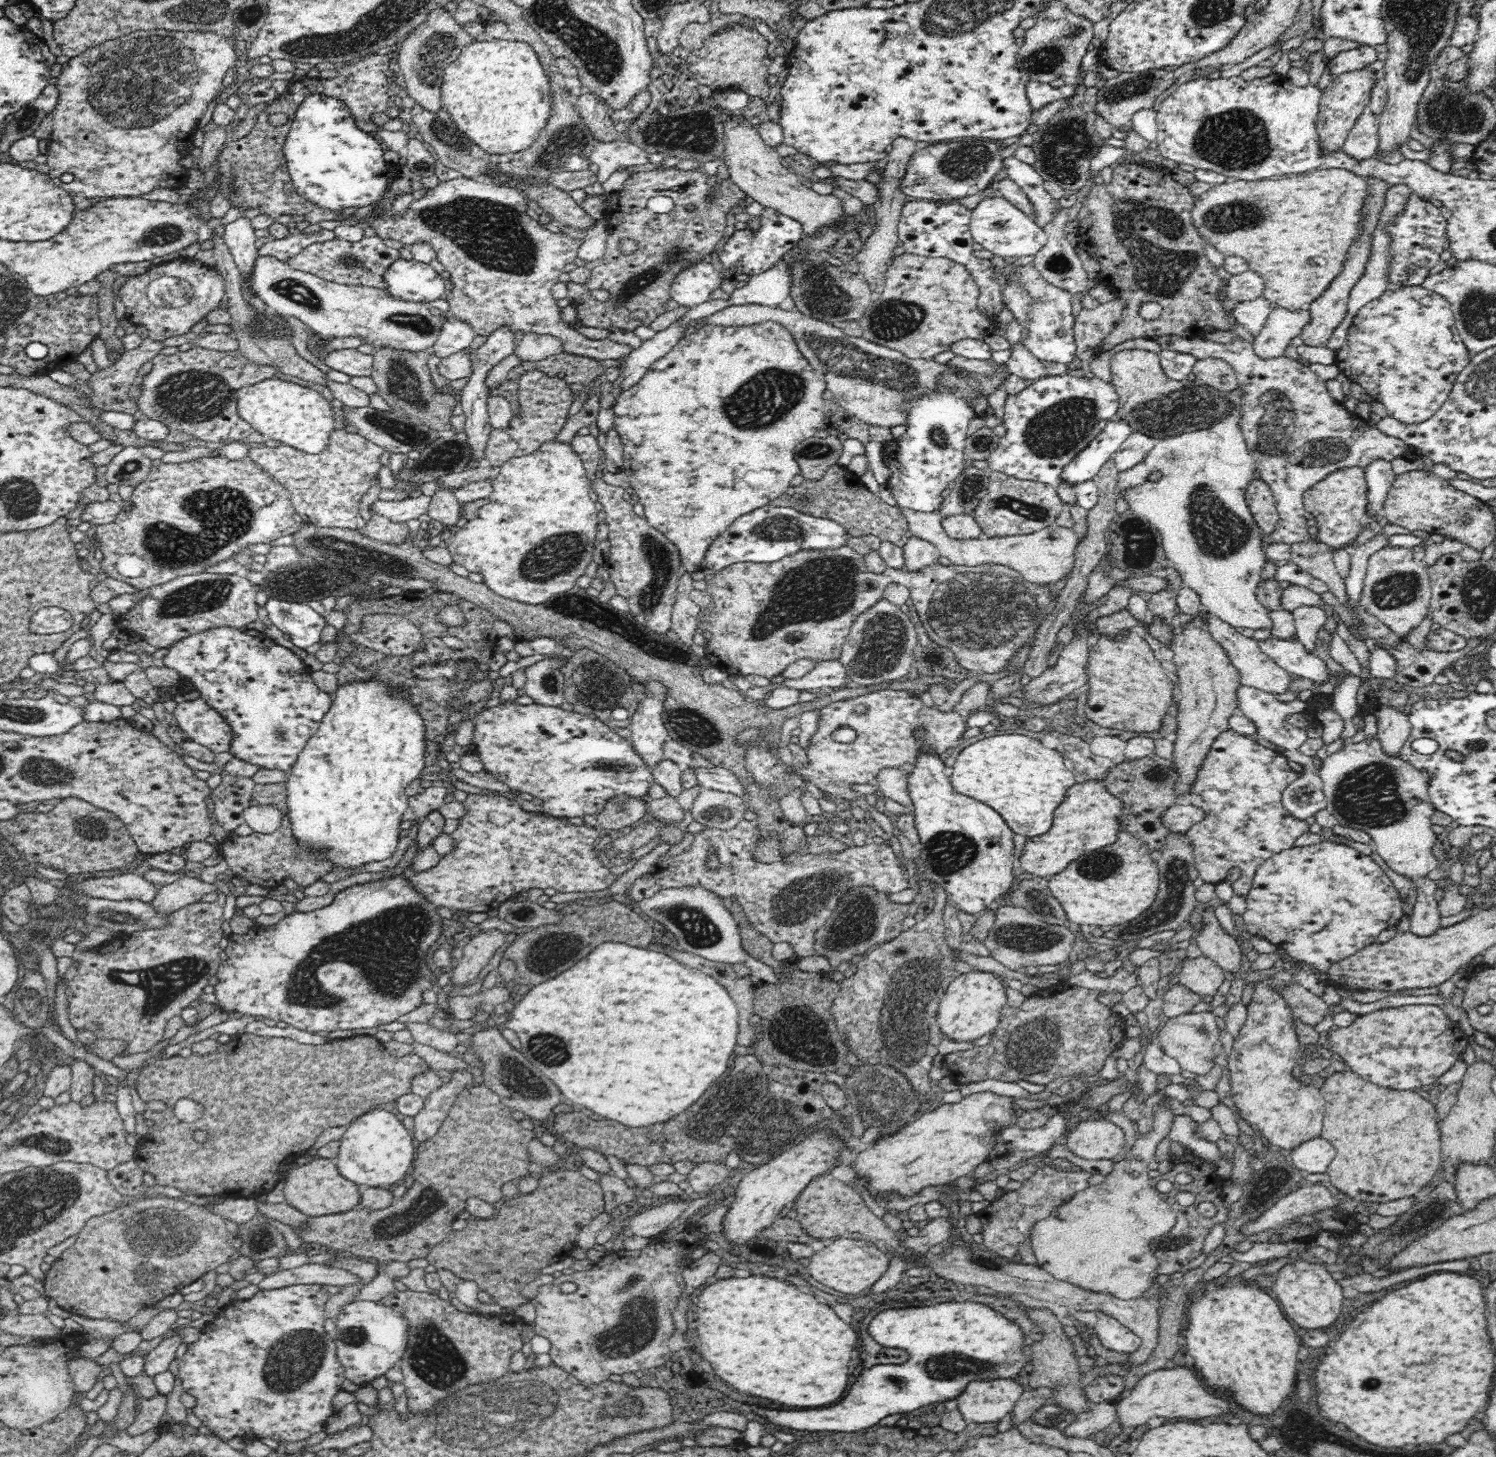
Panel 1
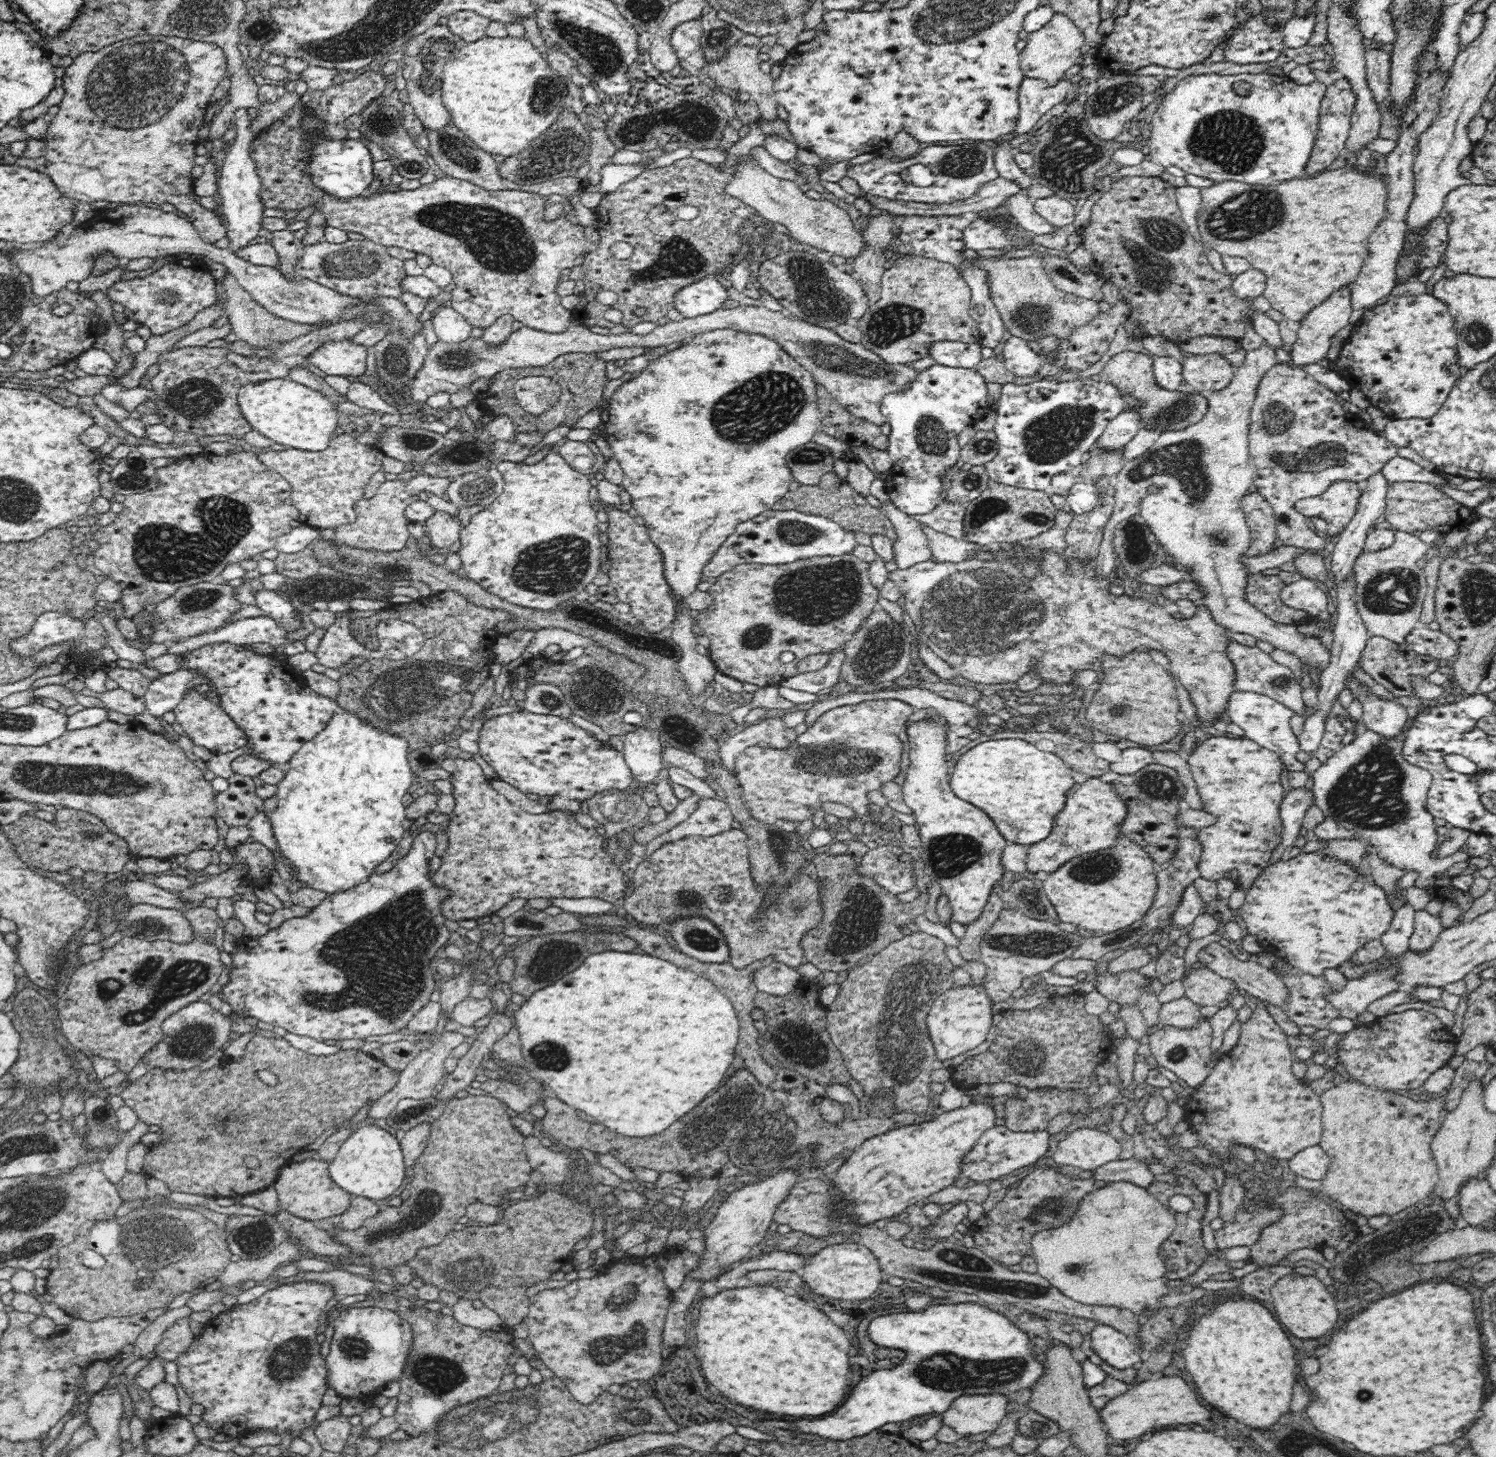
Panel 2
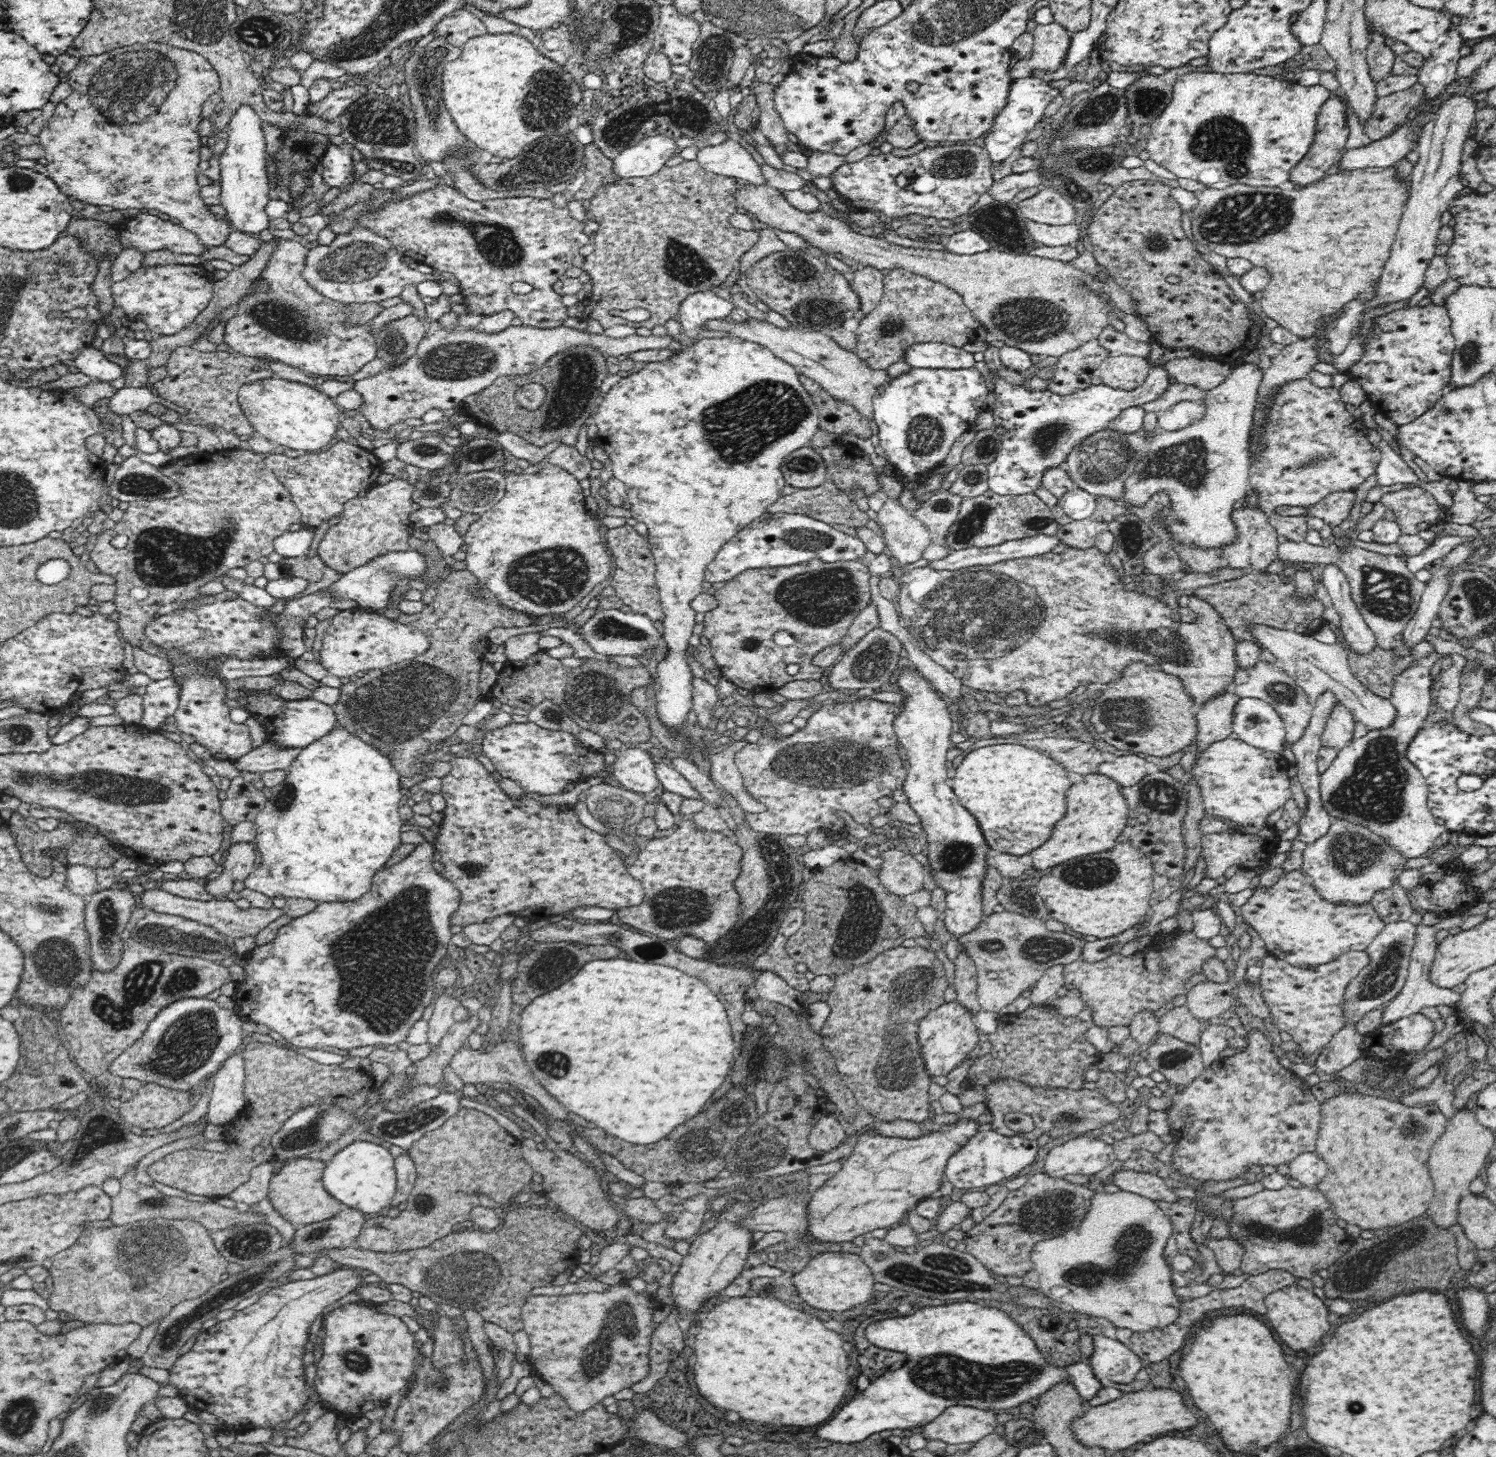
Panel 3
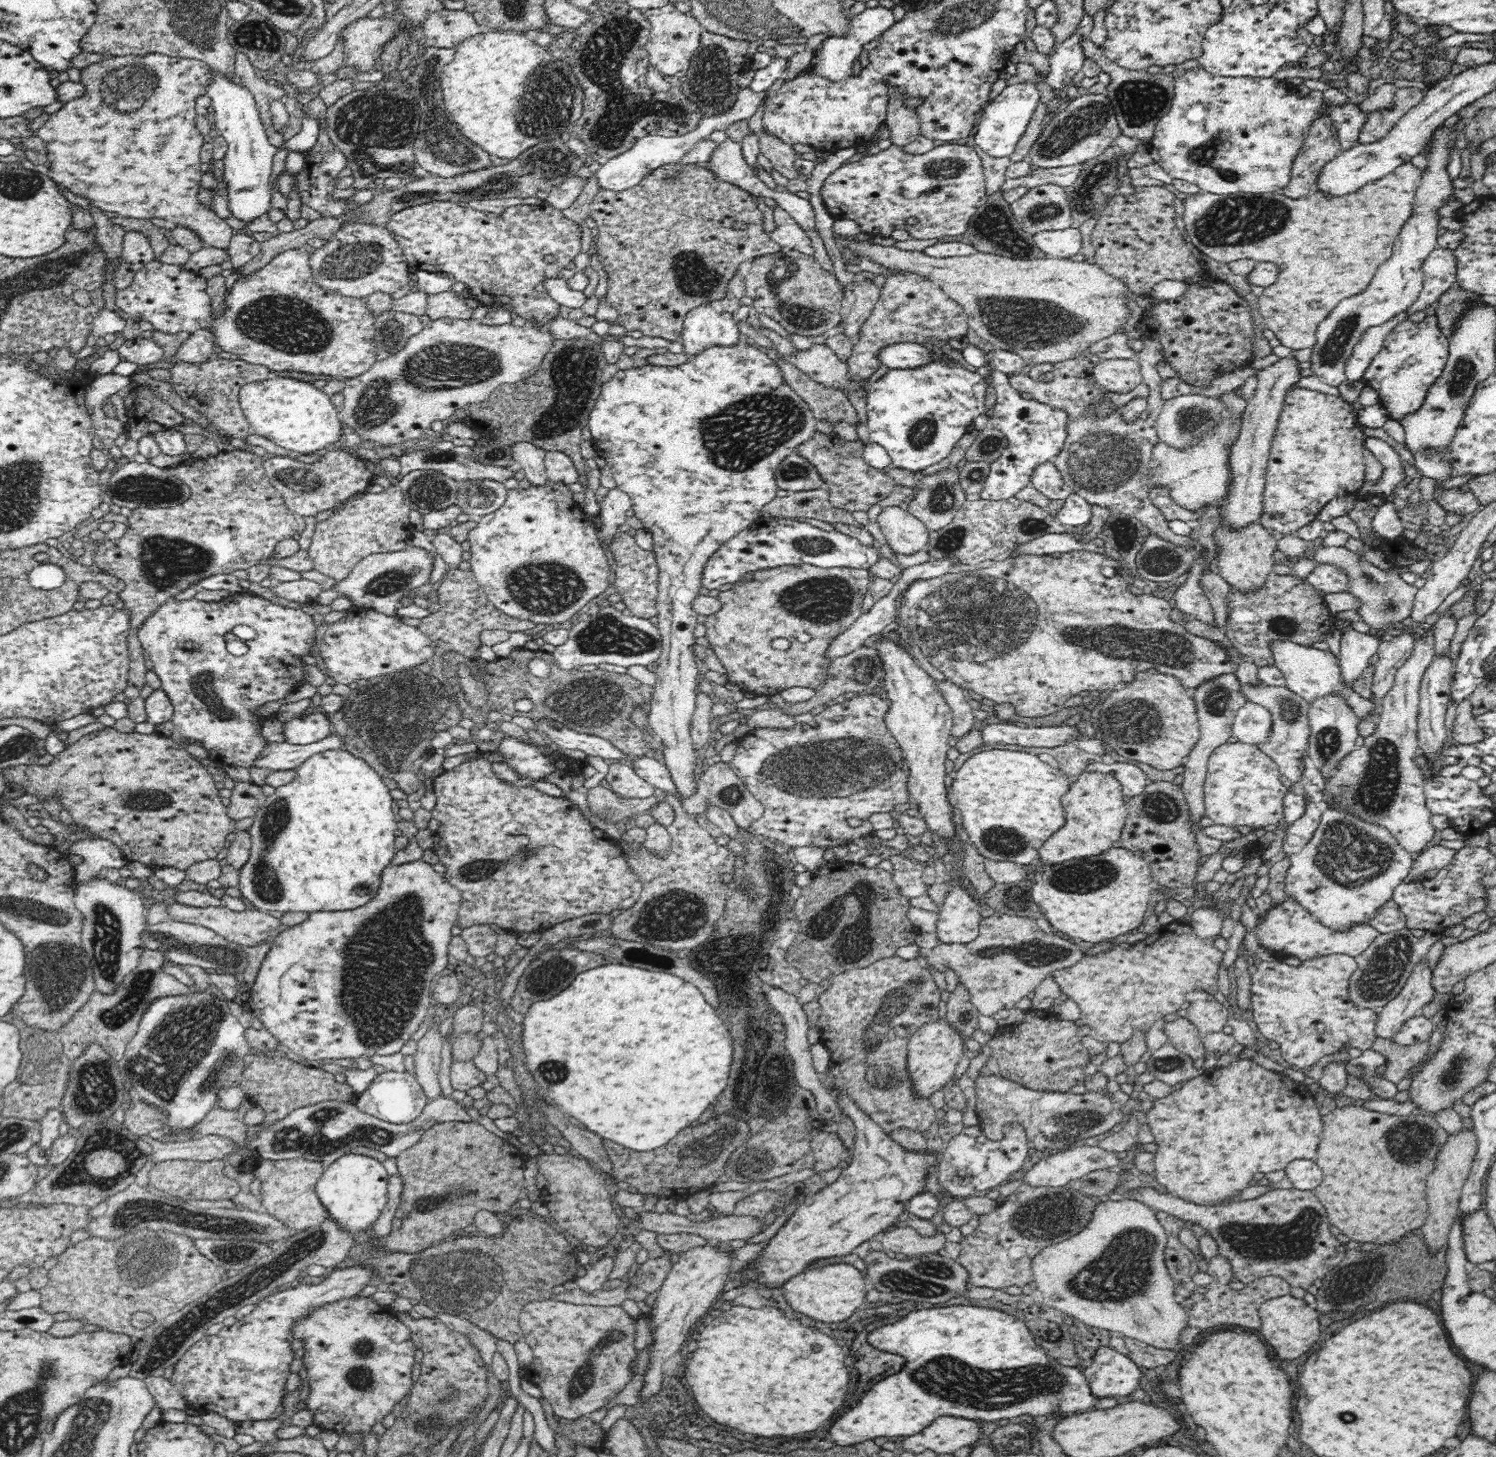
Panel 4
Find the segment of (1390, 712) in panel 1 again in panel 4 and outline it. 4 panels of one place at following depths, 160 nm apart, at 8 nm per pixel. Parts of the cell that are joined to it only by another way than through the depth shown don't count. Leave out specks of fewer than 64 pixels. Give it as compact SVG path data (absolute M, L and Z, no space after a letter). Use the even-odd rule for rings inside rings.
M1228 392L1228 394L1222 395L1221 399L1229 408L1227 412L1229 415L1223 418L1218 429L1214 429L1213 433L1206 433L1202 438L1199 438L1193 447L1178 450L1160 442L1153 446L1151 458L1153 464L1150 467L1150 475L1152 472L1156 474L1156 470L1152 470L1155 466L1160 468L1157 485L1168 488L1176 504L1188 510L1216 509L1218 502L1228 494L1228 486L1230 486L1230 471L1228 471L1230 446L1234 442L1234 438L1238 436L1240 416L1242 416L1247 403L1242 398L1237 398L1235 392ZM1276 641L1272 643L1272 653L1275 666L1285 676L1286 689L1298 694L1305 701L1310 703L1317 698L1326 696L1326 694L1335 692L1335 694L1343 696L1359 720L1366 719L1365 716L1368 716L1374 710L1374 703L1372 701L1362 698L1362 696L1354 691L1353 687L1348 687L1342 681L1339 658L1336 658L1330 652L1322 652L1322 650L1315 650L1312 647L1306 648L1290 641Z

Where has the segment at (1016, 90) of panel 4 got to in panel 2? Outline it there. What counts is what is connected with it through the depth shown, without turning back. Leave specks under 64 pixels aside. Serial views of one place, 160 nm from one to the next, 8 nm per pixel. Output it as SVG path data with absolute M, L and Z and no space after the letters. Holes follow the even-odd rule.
M1024 77L1018 88L1020 113L1019 122L1011 133L1014 138L1030 132L1043 115L1066 98L1068 92L1070 84L1065 79L1050 86L1045 80ZM1001 138L996 141L998 146L993 150L993 159L999 177L1006 178L1022 187L1022 192L1034 183L1033 179L1022 171L1016 161L1015 154L1012 153L1011 140Z

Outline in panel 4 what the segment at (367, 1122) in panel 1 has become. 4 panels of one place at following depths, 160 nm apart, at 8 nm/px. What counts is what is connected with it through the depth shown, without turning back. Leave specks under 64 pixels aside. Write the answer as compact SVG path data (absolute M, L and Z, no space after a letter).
M348 1153L325 1167L315 1184L315 1191L328 1212L328 1218L336 1222L342 1231L353 1235L362 1230L368 1232L371 1224L380 1216L387 1204L388 1180L388 1174L378 1160Z

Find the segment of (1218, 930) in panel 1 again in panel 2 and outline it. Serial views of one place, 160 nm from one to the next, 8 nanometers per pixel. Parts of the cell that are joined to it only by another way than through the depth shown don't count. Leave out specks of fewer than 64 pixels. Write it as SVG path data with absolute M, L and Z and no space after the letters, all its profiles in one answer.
M1218 942L1208 944L1200 950L1197 960L1221 977L1232 979L1236 989L1241 988L1263 1002L1267 1001L1280 1007L1284 1006L1288 998L1286 985L1272 969L1251 959L1240 961L1232 955L1228 947L1221 946Z

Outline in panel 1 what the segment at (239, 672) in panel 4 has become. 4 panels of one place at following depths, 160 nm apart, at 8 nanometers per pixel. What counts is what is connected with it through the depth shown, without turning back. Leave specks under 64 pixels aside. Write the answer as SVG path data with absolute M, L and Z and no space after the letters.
M202 697L176 704L173 715L190 741L210 748L215 754L230 750L234 739L230 724Z

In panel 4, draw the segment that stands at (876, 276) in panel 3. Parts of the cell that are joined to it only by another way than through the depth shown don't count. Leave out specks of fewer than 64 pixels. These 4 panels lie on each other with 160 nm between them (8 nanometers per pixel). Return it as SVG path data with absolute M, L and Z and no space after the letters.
M870 280L854 282L851 286L855 300L850 314L844 322L844 334L852 341L857 340L863 322L871 315L880 298L881 289Z

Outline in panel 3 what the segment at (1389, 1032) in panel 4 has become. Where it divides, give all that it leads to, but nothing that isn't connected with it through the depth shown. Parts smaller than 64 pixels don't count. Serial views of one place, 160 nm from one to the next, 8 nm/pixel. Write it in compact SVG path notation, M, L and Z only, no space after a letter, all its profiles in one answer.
M1467 914L1459 916L1450 916L1450 918L1442 918L1440 922L1433 926L1419 925L1417 926L1417 933L1414 943L1414 948L1412 949L1410 955L1410 962L1407 972L1407 978L1405 980L1404 986L1400 989L1400 992L1386 1003L1386 1008L1382 1010L1382 1016L1380 1018L1380 1027L1382 1025L1386 1026L1390 1023L1396 1022L1401 1018L1406 1018L1407 1016L1418 1014L1423 1008L1430 1008L1440 1006L1452 1006L1460 1000L1460 994L1452 991L1452 989L1443 989L1436 986L1430 980L1430 971L1437 953L1438 943L1434 938L1434 934L1440 930L1449 930L1452 928L1460 927L1466 920Z

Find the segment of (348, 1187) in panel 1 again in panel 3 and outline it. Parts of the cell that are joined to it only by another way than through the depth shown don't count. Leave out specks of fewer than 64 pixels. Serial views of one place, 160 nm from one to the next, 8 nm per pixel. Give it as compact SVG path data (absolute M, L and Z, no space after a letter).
M296 1156L288 1159L288 1162L270 1178L267 1199L270 1200L272 1207L292 1225L298 1227L325 1221L345 1209L322 1185L325 1165L326 1163L318 1157Z

